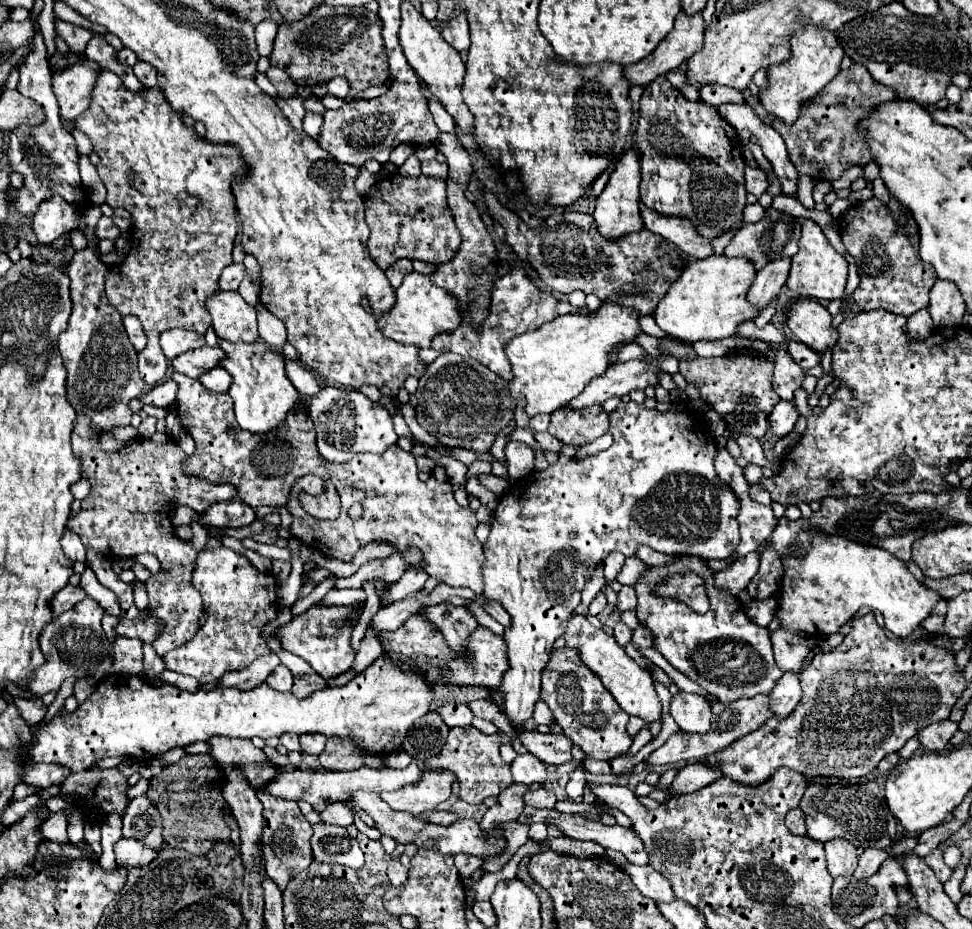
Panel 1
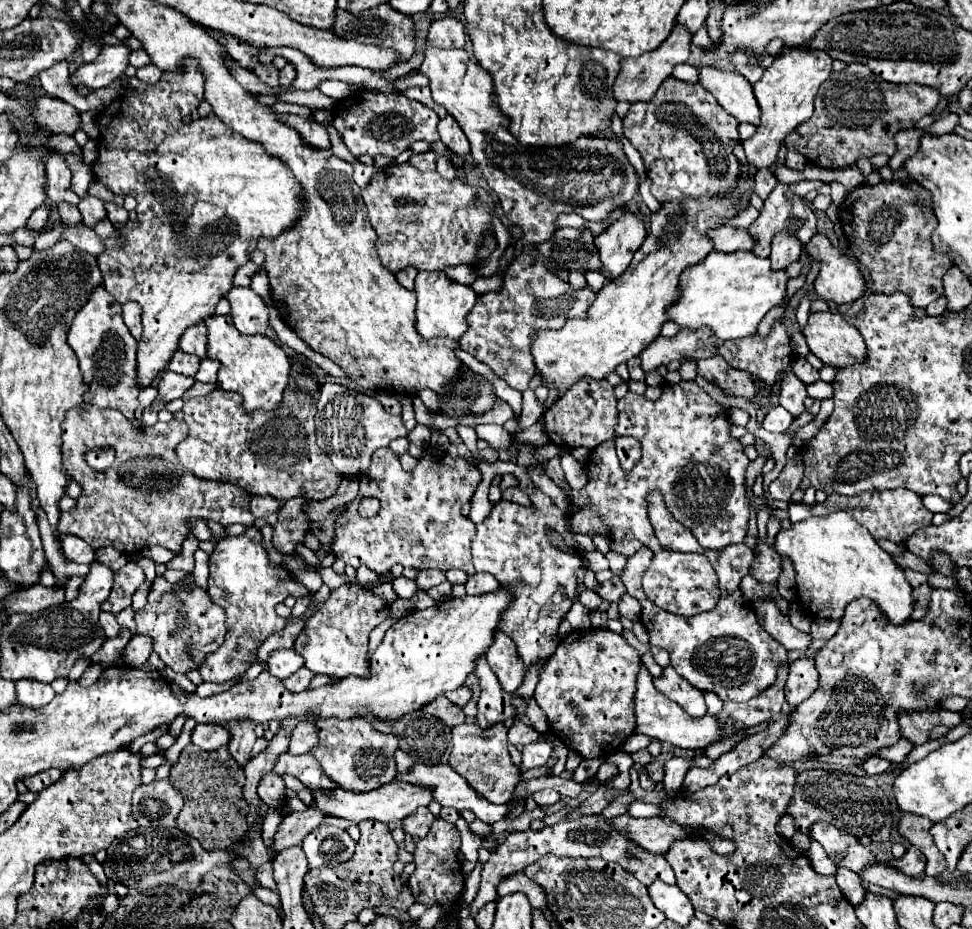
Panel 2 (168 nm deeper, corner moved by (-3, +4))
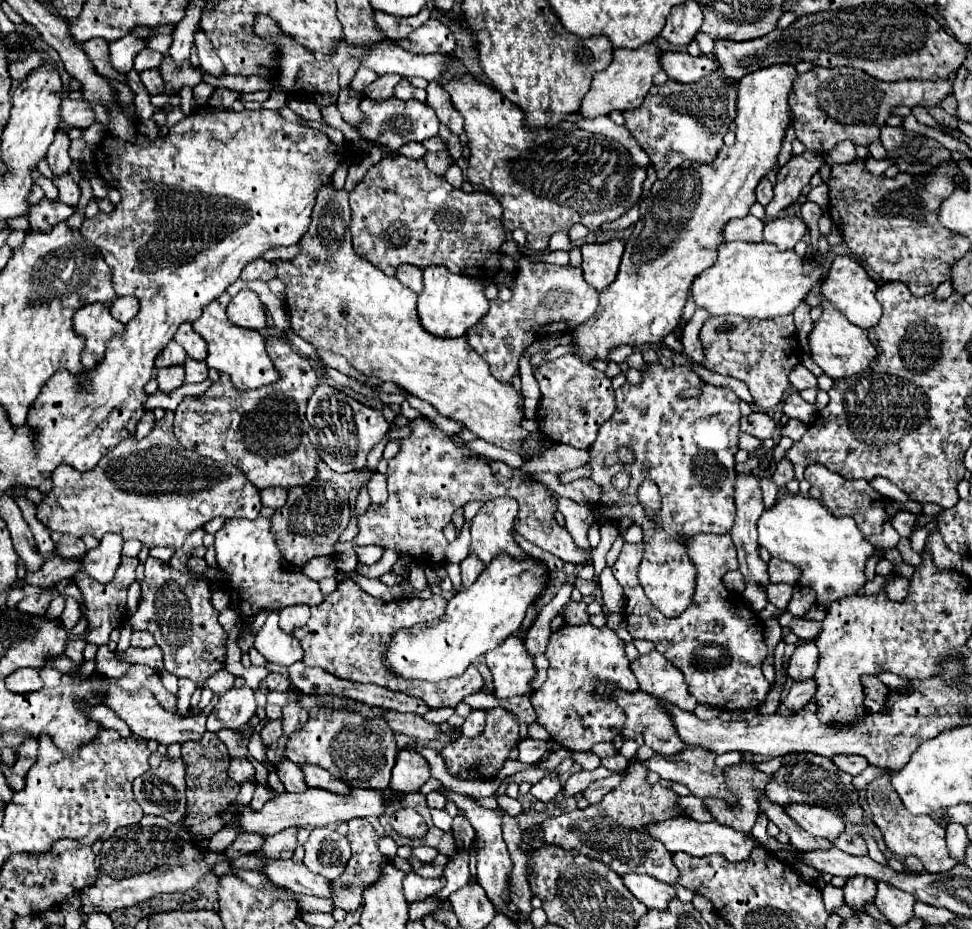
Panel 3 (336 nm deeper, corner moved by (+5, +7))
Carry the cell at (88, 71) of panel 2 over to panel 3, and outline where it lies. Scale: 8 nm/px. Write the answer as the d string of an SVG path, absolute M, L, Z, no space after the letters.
M127 35L121 37L119 41L113 41L109 45L109 55L111 55L111 65L117 69L117 73L127 73L133 69L133 59L135 53L145 49L145 39L137 37L137 35Z

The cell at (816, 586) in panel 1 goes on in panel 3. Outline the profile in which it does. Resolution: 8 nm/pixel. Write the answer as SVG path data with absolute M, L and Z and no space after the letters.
M785 495L783 499L779 499L779 503L775 503L775 507L763 511L763 515L757 521L757 531L759 531L759 545L765 547L771 553L771 557L793 563L795 567L801 569L797 585L811 587L817 595L817 605L825 609L837 599L855 595L867 583L865 563L875 553L875 547L861 535L853 517L835 517L817 499L803 495Z

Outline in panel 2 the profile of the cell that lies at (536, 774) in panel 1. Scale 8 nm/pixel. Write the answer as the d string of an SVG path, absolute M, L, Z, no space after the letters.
M551 742L527 744L525 750L523 750L523 770L543 766L543 764L549 760L551 752L553 752L553 744L551 744Z

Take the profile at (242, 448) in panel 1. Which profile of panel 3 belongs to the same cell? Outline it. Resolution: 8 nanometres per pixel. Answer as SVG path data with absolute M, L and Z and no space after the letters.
M269 337L267 349L279 373L279 381L247 393L237 393L227 375L221 375L203 395L187 397L179 403L175 409L173 433L185 449L193 449L201 457L209 457L217 463L239 467L257 489L309 485L315 481L317 463L321 461L305 431L309 425L305 409L319 385L317 373L309 359L295 351L283 337Z

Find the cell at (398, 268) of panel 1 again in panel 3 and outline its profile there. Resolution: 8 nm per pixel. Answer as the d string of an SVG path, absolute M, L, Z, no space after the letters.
M399 265L397 275L395 275L407 289L419 293L419 289L423 287L421 283L421 269L415 265Z

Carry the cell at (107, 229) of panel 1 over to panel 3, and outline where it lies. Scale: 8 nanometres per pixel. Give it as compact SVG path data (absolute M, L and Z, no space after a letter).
M71 175L67 177L53 177L57 189L59 189L59 199L61 203L69 205L69 207L77 207L79 203L79 197L81 197L81 189L79 185L71 179Z

